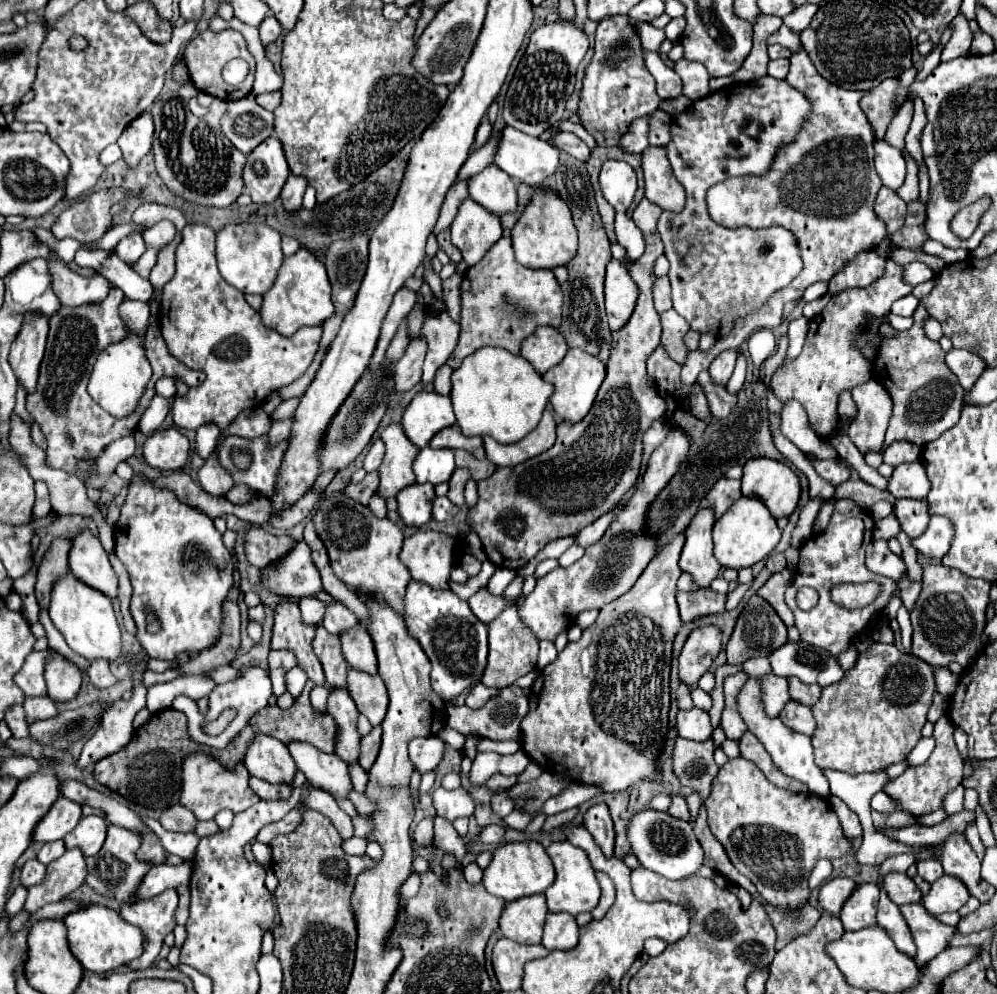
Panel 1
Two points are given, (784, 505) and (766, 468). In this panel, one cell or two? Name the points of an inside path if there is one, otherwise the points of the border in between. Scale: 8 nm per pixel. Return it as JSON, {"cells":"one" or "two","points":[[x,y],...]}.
{"cells":"one","points":[[781,484]]}

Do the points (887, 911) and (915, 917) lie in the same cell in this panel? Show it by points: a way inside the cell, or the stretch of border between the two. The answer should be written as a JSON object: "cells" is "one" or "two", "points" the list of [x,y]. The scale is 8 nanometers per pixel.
{"cells":"two","points":[[899,906],[899,910],[910,928],[915,946],[917,947],[917,953],[914,958]]}

